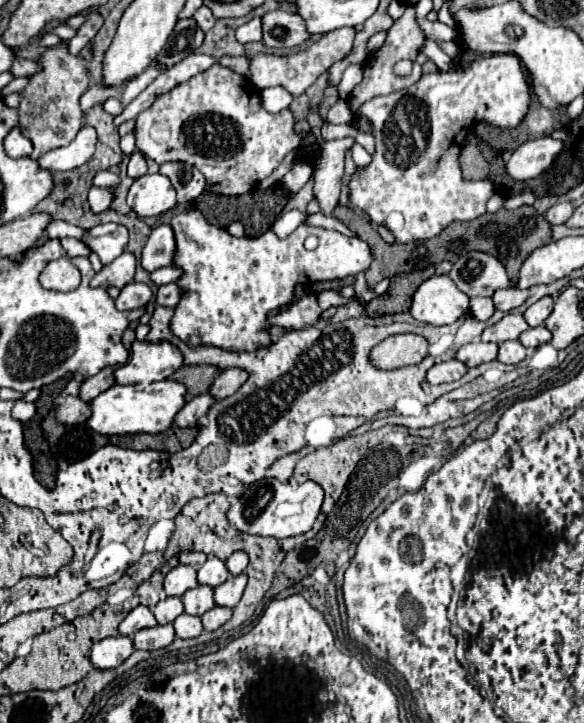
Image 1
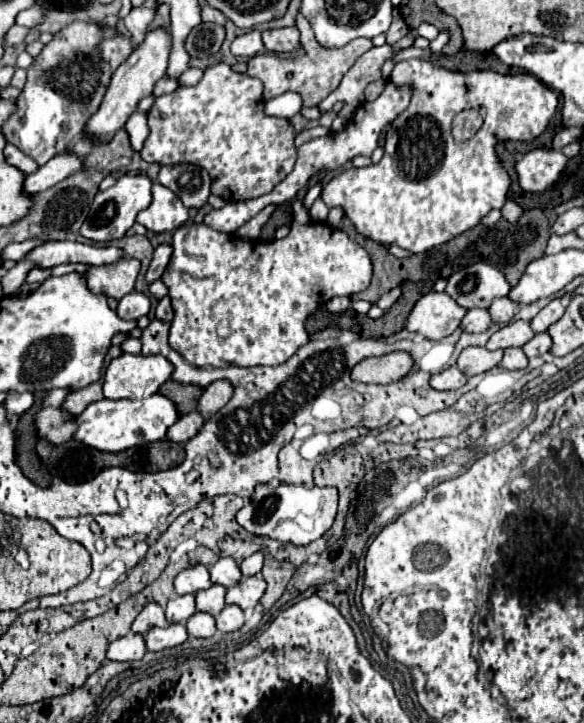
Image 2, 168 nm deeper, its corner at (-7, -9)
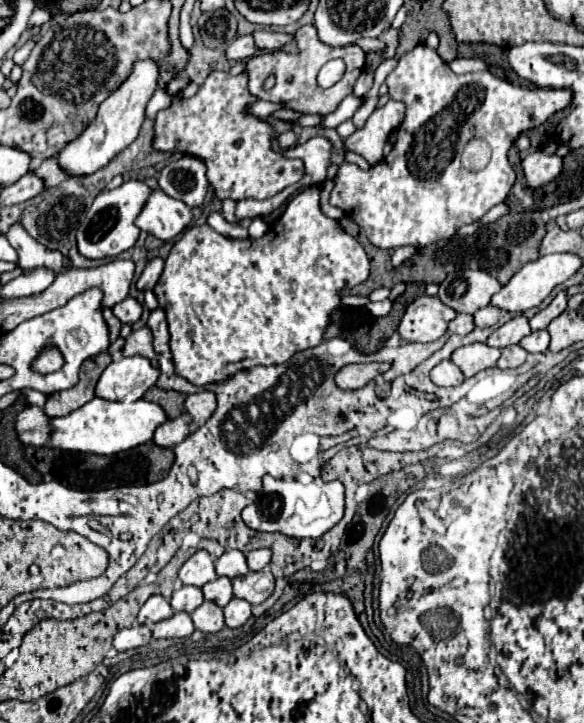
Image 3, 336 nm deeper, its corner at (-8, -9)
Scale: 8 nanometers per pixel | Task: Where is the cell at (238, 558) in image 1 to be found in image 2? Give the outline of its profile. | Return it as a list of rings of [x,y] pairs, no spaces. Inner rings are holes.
[[[253,553],[251,557],[243,559],[239,563],[239,567],[241,567],[243,575],[259,575],[263,569],[263,553]]]

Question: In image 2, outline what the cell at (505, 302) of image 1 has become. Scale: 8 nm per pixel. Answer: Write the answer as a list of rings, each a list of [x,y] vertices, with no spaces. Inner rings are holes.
[[[501,297],[501,299],[495,299],[489,307],[489,315],[495,323],[503,323],[507,325],[511,319],[513,319],[513,313],[515,313],[515,307],[517,303],[511,301],[509,297]]]

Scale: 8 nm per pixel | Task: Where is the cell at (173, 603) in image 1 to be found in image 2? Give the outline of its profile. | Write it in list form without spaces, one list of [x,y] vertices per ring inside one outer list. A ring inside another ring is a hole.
[[[177,595],[165,607],[169,623],[185,623],[195,613],[195,595]]]

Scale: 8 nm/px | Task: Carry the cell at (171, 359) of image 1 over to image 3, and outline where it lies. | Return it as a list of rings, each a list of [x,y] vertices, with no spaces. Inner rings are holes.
[[[120,357],[104,369],[96,385],[96,395],[108,401],[138,401],[156,385],[158,377],[160,369],[150,359]]]

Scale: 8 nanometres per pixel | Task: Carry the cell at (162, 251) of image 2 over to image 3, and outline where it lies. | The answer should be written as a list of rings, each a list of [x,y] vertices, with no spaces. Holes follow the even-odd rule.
[[[154,257],[152,261],[148,261],[148,265],[146,265],[146,269],[142,271],[136,287],[138,287],[140,291],[152,289],[152,287],[158,283],[158,279],[160,279],[162,269],[164,269],[164,259],[162,259],[162,257]]]

